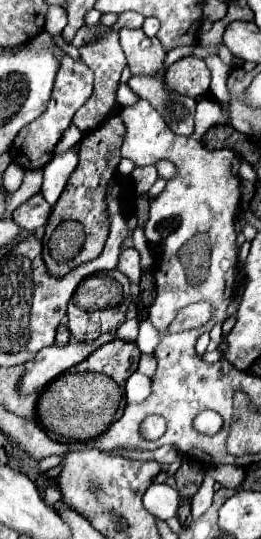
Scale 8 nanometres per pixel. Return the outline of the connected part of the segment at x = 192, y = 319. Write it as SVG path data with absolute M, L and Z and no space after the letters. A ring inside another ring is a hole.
M207 302L191 304L177 314L177 318L173 320L167 330L169 332L179 332L179 330L187 330L187 328L197 328L197 326L205 324L209 318L211 318L211 306Z

